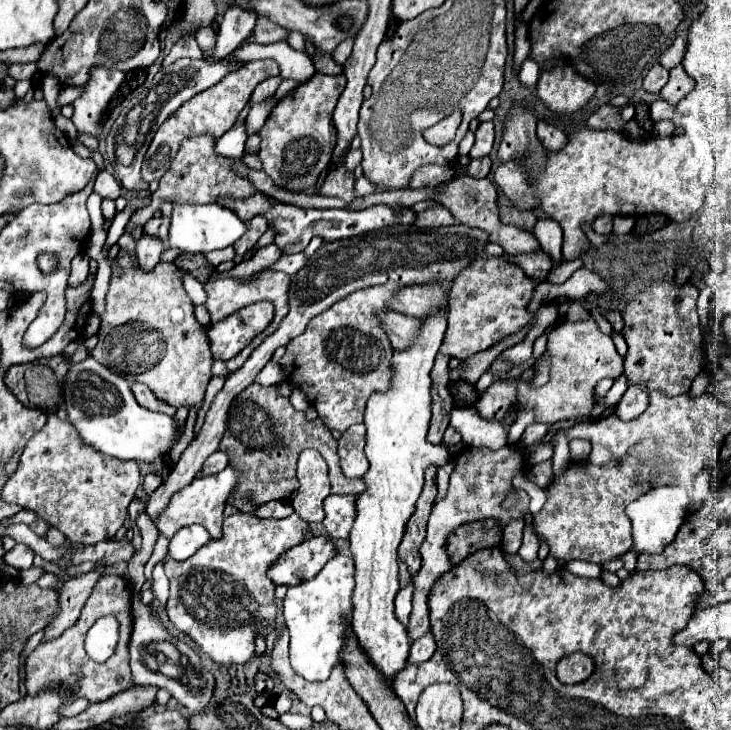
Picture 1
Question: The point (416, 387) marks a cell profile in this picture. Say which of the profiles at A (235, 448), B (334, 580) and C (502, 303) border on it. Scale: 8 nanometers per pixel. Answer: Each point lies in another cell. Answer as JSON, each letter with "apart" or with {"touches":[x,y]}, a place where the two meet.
{"A":{"touches":[365,486]},"B":{"touches":[353,593]},"C":{"touches":[446,328]}}

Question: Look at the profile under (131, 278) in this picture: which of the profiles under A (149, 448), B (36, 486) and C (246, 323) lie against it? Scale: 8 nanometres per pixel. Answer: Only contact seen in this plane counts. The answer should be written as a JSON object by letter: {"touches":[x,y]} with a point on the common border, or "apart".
{"A":{"touches":[110,368]},"B":"apart","C":{"touches":[209,346]}}

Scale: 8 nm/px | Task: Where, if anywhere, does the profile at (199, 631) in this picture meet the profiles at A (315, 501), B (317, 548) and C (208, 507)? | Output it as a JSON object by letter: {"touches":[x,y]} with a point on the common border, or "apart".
{"A":{"touches":[301,518]},"B":{"touches":[283,554]},"C":{"touches":[222,531]}}

